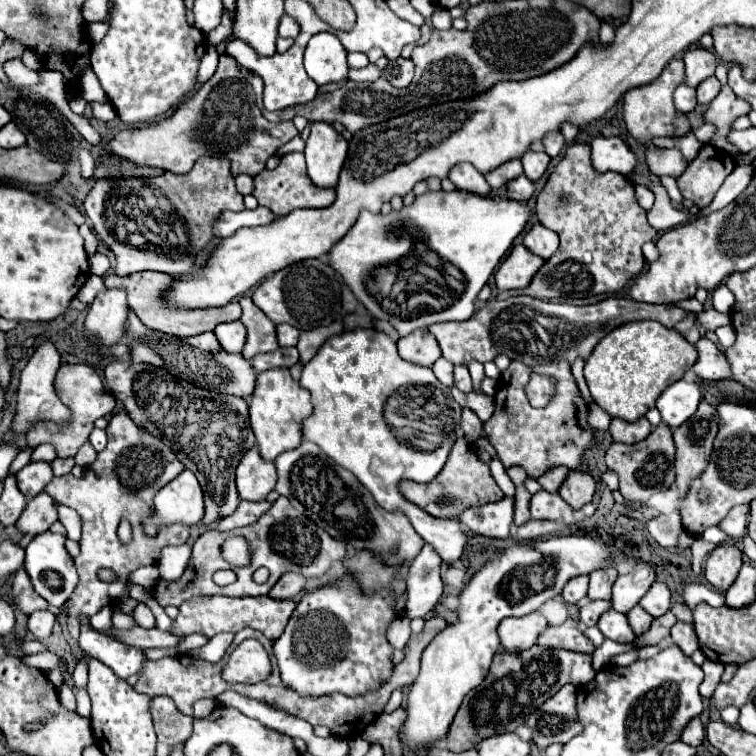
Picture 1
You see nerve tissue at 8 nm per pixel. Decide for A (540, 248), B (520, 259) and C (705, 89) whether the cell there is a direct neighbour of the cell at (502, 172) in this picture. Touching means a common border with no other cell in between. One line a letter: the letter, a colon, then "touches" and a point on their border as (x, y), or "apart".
A: apart
B: apart
C: apart

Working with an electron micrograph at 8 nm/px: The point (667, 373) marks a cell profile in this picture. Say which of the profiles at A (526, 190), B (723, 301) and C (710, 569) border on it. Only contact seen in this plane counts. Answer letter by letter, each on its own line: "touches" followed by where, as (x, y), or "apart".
A: apart
B: apart
C: apart

